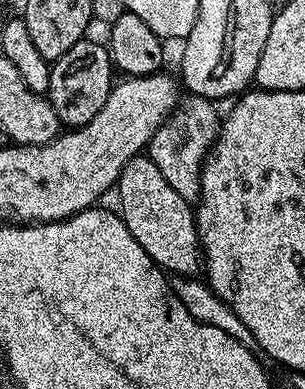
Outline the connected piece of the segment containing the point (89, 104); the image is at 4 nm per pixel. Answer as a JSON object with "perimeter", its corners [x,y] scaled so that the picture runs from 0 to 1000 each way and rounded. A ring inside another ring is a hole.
{"perimeter":[[[275,100],[239,111],[200,152],[187,152],[167,172],[161,193],[161,224],[151,252],[167,262],[174,285],[197,314],[220,326],[256,326],[292,316],[331,275],[344,275],[344,254],[357,254],[370,216],[370,170],[364,162],[364,134],[351,129],[334,103],[298,105]]]}

